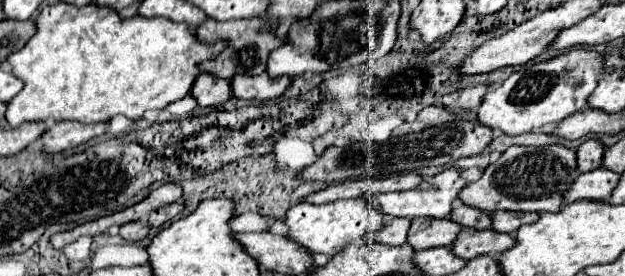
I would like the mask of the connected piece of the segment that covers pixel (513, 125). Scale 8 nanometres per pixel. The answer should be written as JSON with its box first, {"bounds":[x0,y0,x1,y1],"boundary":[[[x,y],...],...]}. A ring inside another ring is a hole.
{"bounds":[477,47,605,135],"boundary":[[[573,47],[553,59],[535,63],[529,69],[515,71],[509,79],[503,81],[501,87],[495,91],[491,89],[477,111],[479,123],[501,129],[507,135],[523,135],[539,131],[543,127],[553,127],[569,115],[587,107],[587,99],[597,87],[597,81],[603,73],[605,57],[601,53]]]}

